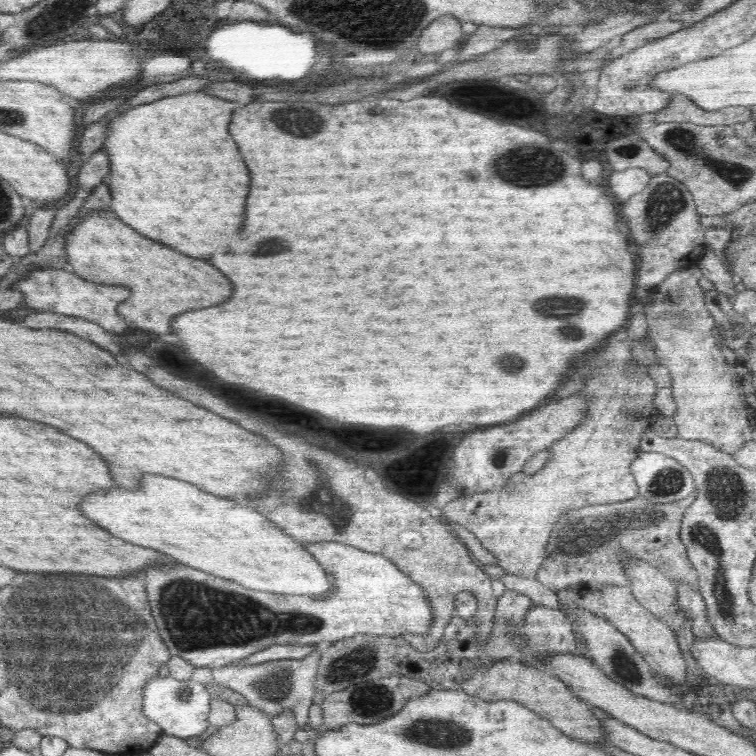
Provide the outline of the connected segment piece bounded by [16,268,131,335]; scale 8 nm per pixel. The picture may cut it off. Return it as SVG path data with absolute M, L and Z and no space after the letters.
M47 268L30 271L17 282L16 290L23 292L27 308L86 319L100 325L112 335L122 334L130 326L116 311L118 305L131 296L131 290L125 286L87 281L69 269Z

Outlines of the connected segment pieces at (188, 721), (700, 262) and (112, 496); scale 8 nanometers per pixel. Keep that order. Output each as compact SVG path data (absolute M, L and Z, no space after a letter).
M162 672L145 682L143 693L142 714L156 722L162 729L162 733L186 740L198 736L207 729L212 696L208 694L203 684L192 678L178 680L174 675L166 675Z
M705 247L695 265L702 271L706 280L713 282L713 286L717 291L730 296L735 293L735 284L732 282L733 273L728 271L726 265L722 263L722 254L720 252Z
M146 476L142 478L135 489L108 489L94 491L82 499L78 510L98 526L106 528L114 536L134 542L144 548L156 548L163 554L172 556L181 564L188 564L192 568L210 572L214 576L222 576L226 580L234 580L246 588L276 592L276 594L312 594L312 596L330 596L336 588L328 582L326 572L320 564L310 558L310 553L304 550L303 543L294 538L288 538L280 528L276 528L268 518L258 514L256 510L236 504L234 498L216 496L201 488L180 482L174 478L162 476Z

